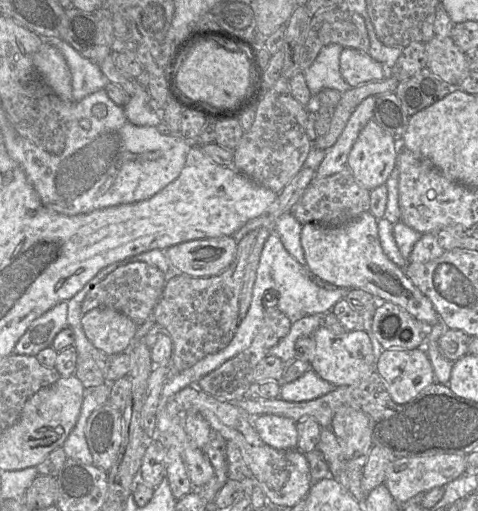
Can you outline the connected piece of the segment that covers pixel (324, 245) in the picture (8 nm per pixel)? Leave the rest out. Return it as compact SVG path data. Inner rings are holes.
M366 211L339 226L306 223L301 231L301 245L313 278L346 289L362 289L375 297L404 308L423 326L440 321L433 304L409 279L403 268L394 264L384 253L378 235L376 217Z

